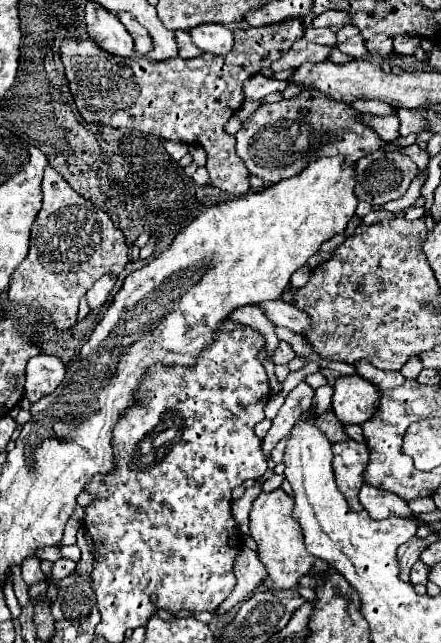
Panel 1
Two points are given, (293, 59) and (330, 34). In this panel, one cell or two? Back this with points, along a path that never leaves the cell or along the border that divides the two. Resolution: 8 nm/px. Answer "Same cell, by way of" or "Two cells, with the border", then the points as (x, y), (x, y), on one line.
Two cells, with the border (303, 38), (307, 39), (308, 41), (317, 43), (318, 45), (330, 46), (333, 48)

